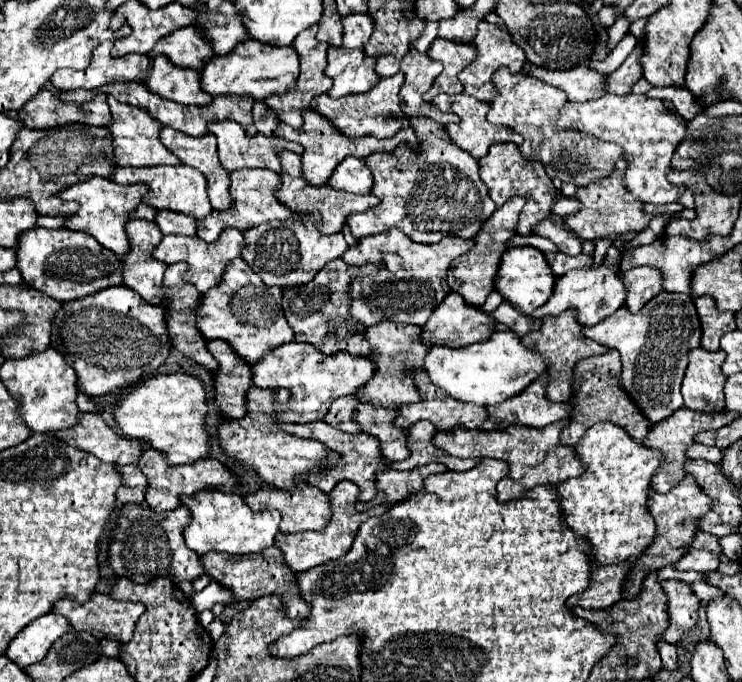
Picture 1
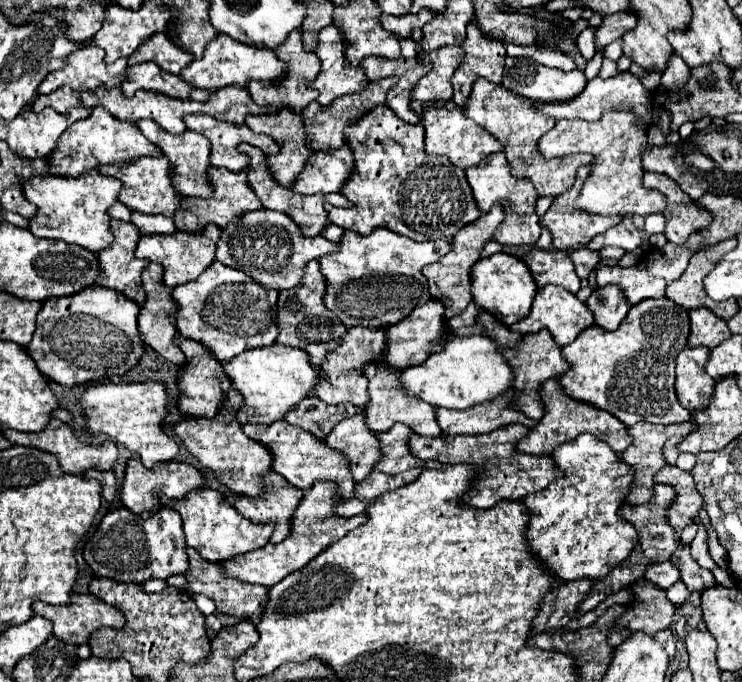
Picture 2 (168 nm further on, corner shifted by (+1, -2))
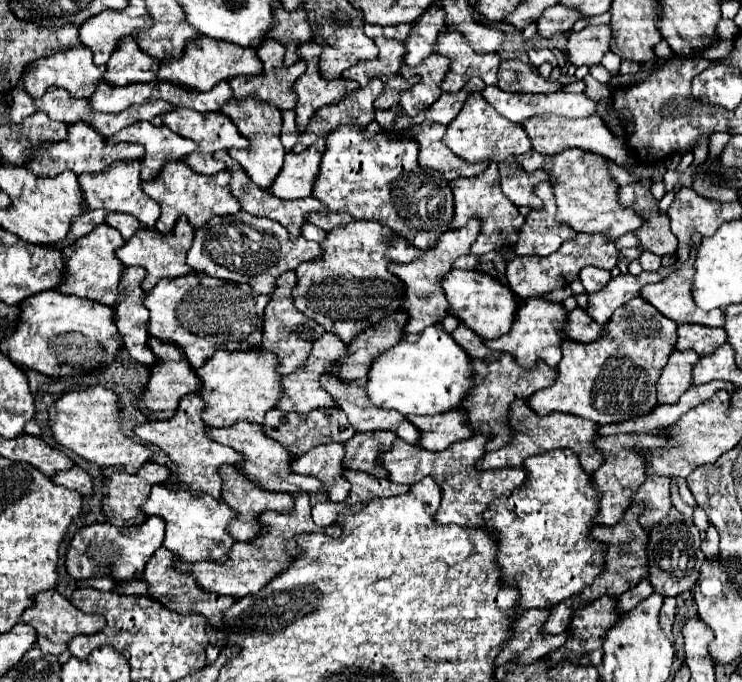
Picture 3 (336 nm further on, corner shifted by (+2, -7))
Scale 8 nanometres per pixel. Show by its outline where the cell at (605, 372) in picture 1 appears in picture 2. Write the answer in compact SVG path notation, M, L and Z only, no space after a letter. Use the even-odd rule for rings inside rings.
M550 378L542 384L540 388L540 398L544 404L544 416L542 420L528 432L526 438L522 438L516 444L516 450L524 452L524 454L542 454L542 456L550 456L550 452L554 448L558 448L560 444L564 444L566 440L576 438L582 432L588 432L592 436L596 436L598 440L604 440L606 444L610 444L610 448L614 448L614 452L622 452L632 444L632 438L626 434L626 426L622 422L618 422L618 418L614 418L608 412L602 412L590 404L582 404L578 400L568 398L560 386L556 378Z

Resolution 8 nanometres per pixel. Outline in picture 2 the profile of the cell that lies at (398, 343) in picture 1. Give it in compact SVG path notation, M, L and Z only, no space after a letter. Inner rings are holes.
M350 328L346 336L338 342L338 348L326 360L320 364L318 374L320 382L310 390L310 396L316 396L324 400L326 404L340 404L340 402L352 402L358 408L364 408L368 402L366 394L366 376L362 376L362 366L376 360L382 354L384 348L384 332L382 330L370 330L370 328Z

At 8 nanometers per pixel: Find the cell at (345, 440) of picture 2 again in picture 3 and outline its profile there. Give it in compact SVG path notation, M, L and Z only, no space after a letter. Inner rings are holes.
M331 441L317 445L309 453L297 457L293 461L293 469L297 473L315 475L317 479L325 481L325 485L329 485L327 489L329 499L339 503L349 497L349 489L351 489L351 483L343 477L345 471L343 457L345 457L345 445Z

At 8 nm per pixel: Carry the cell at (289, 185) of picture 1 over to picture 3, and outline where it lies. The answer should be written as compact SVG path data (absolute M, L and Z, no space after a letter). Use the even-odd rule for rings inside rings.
M223 149L223 151L217 151L217 159L225 161L227 169L233 173L233 179L231 179L231 193L241 201L241 207L243 211L247 213L253 213L253 215L261 215L261 217L269 217L269 219L275 219L279 221L287 231L289 235L293 237L293 241L297 241L301 237L301 227L305 225L307 221L307 215L309 213L325 213L325 205L317 199L317 197L305 197L305 199L293 199L293 201L285 201L285 199L277 199L275 195L271 195L269 191L253 185L253 181L249 179L249 175L245 173L245 169L231 159L231 155Z

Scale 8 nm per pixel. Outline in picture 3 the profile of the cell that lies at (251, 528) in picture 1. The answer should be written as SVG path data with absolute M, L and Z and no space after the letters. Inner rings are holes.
M155 485L141 509L147 515L159 515L167 521L165 547L169 547L183 561L189 563L217 561L221 565L227 563L235 539L227 531L227 525L233 519L233 511L223 501L217 501L213 497L193 495L185 489L167 489L165 485Z

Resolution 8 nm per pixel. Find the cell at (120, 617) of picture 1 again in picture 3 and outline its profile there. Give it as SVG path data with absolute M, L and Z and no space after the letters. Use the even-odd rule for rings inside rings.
M57 591L39 593L35 597L35 605L25 609L21 619L35 627L35 631L37 631L37 643L35 645L43 653L53 653L53 655L61 655L75 635L95 635L105 625L105 617L95 615L95 613L83 613L81 609L77 609L69 599L65 599Z

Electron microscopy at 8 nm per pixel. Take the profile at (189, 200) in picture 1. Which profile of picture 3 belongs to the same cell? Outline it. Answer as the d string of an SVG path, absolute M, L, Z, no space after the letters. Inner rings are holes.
M123 161L99 173L81 173L79 181L85 193L87 209L107 209L113 213L129 213L137 217L141 223L151 227L155 227L157 219L161 217L159 203L151 199L141 187L141 161Z

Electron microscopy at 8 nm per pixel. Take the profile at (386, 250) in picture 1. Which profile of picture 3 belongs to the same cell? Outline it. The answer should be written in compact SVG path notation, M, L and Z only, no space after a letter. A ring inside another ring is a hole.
M353 221L353 225L345 229L333 229L327 233L321 247L325 249L321 259L307 261L295 269L297 287L293 301L305 317L317 321L329 333L337 333L345 343L351 343L371 325L401 311L405 283L389 271L389 265L411 263L423 255L421 249L409 245L387 225L375 221Z

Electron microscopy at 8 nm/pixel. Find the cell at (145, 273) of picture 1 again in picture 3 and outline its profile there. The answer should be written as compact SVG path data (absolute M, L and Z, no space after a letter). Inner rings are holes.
M97 225L91 233L65 247L63 253L67 257L67 279L65 285L61 285L61 293L93 299L115 307L119 301L119 281L125 271L125 265L115 255L121 245L125 245L125 239L121 233L117 233L117 229L109 229L109 225Z

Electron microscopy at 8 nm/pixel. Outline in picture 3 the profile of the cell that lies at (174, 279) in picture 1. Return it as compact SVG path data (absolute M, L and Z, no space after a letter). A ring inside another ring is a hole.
M127 267L125 269L125 277L121 277L121 301L119 301L119 305L115 305L115 321L117 321L117 329L121 331L121 341L123 341L123 347L127 349L127 353L133 359L137 359L139 363L151 367L151 365L157 363L157 357L153 355L153 351L147 345L147 339L149 339L149 331L147 331L149 309L143 303L143 299L145 299L145 291L141 289L143 279L145 279L143 267Z

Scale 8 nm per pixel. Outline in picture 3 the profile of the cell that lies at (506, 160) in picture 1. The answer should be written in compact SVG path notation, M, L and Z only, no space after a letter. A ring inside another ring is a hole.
M489 163L481 175L459 177L459 179L451 181L455 203L457 203L457 217L453 219L453 227L463 227L467 223L467 219L471 219L471 217L483 219L481 233L471 249L473 255L485 255L485 253L497 251L505 245L517 243L519 231L525 223L525 217L519 213L519 209L503 195L499 181L501 181L501 175L499 175L499 167L495 163Z

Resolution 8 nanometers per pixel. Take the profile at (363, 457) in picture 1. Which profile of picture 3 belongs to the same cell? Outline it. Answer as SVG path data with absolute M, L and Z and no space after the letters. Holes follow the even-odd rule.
M237 421L235 425L227 427L227 429L211 429L211 437L217 443L225 443L229 447L233 447L235 451L245 455L245 465L239 465L241 473L247 473L249 479L257 481L259 485L263 485L263 489L267 491L285 491L285 493L327 493L325 483L321 483L317 477L313 475L301 475L295 473L291 469L291 455L289 451L275 439L267 437L263 427L257 423L249 423L249 421Z

